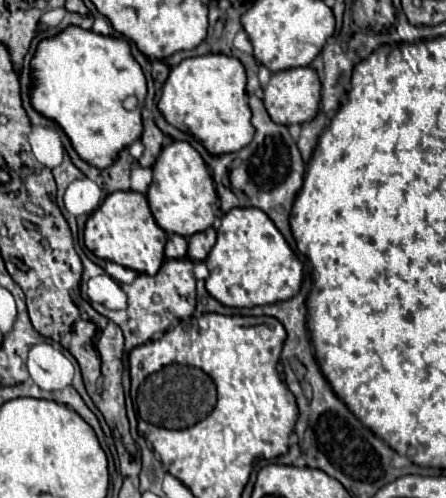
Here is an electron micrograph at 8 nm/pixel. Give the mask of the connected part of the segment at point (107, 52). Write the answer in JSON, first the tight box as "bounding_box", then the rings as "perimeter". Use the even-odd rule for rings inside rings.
{"bounding_box":[30,27,146,169],"perimeter":[[[68,27],[60,35],[40,41],[36,55],[32,59],[32,75],[34,75],[34,89],[30,93],[32,107],[42,113],[44,117],[56,121],[64,133],[70,137],[72,147],[76,153],[90,165],[104,169],[114,163],[116,153],[128,147],[132,141],[140,139],[142,135],[142,119],[140,111],[146,97],[146,77],[138,65],[138,61],[130,53],[128,41],[116,37],[104,37],[94,31],[84,31],[80,27]],[[134,95],[138,99],[138,107],[134,111],[126,111],[122,101]]]}

